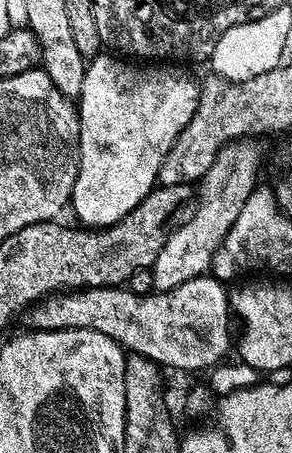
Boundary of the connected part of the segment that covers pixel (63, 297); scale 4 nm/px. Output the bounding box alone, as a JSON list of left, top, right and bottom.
[26,276,233,372]

